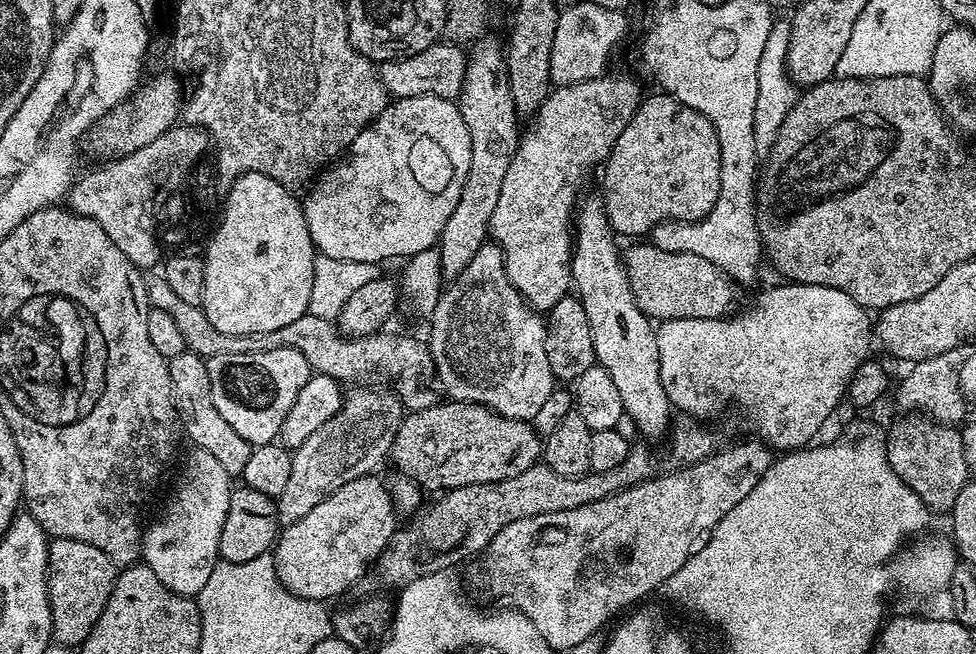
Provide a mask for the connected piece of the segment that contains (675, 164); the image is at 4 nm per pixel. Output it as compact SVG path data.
M667 94L641 99L636 113L630 118L626 130L618 134L604 171L604 213L617 237L644 238L654 226L663 220L691 222L706 218L718 202L718 174L722 170L722 158L718 150L718 134L711 122L698 110L678 102Z

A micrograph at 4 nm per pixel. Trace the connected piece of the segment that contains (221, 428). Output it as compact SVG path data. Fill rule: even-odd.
M185 350L168 360L168 369L172 396L176 400L176 414L182 425L183 435L187 439L189 436L199 451L211 454L230 478L243 477L253 445L248 444L246 438L242 438L238 430L234 430L234 426L230 426L226 418L222 418L222 414L218 414L218 406L214 406L214 394L210 394L210 370L207 359Z

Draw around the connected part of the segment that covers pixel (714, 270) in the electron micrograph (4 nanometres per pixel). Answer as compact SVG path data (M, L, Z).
M651 242L629 244L632 245L625 247L622 252L624 270L636 304L649 320L719 320L727 317L737 307L737 285L718 266L706 262L706 258L693 252L657 246Z

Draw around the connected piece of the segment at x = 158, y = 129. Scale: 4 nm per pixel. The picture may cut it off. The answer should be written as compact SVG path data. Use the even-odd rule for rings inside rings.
M156 76L148 85L141 87L127 102L113 108L104 119L96 123L90 133L92 148L104 158L128 156L134 150L154 142L163 132L169 131L178 120L178 109L182 104L180 84L172 76Z

